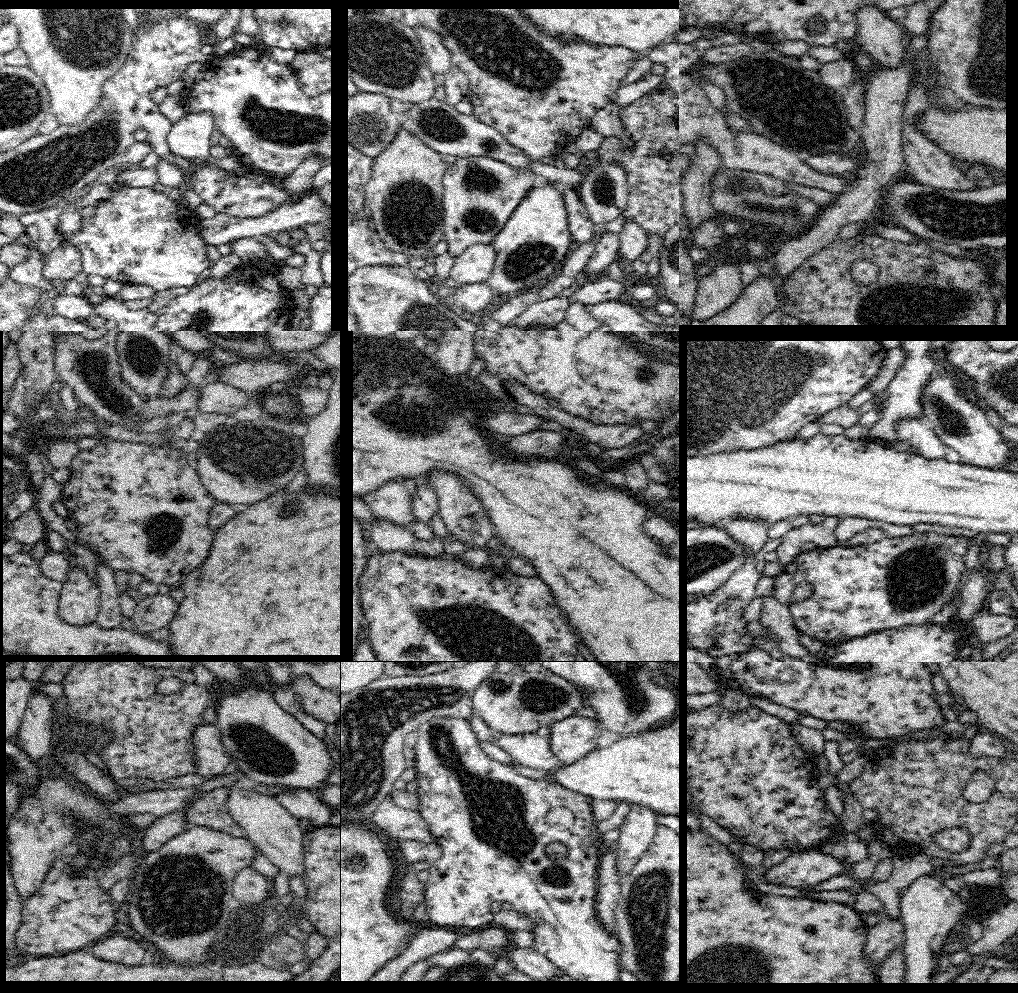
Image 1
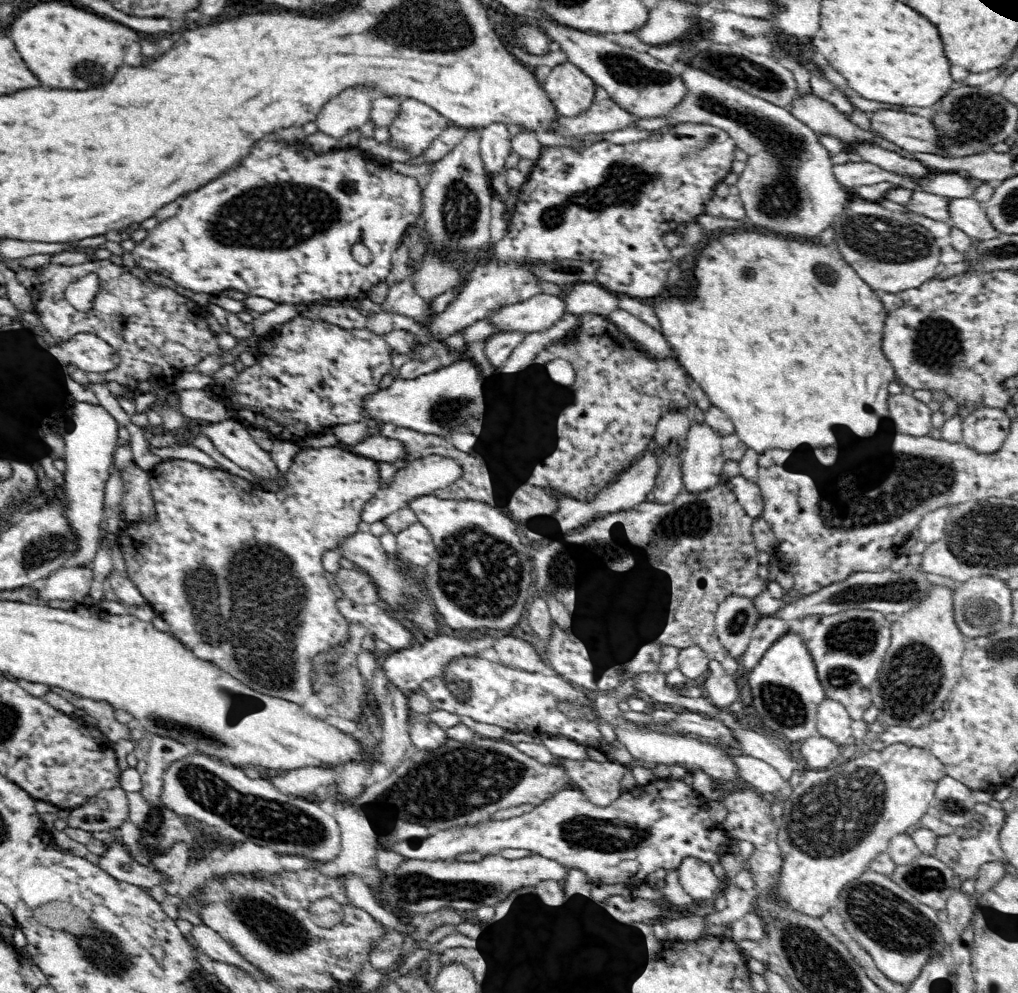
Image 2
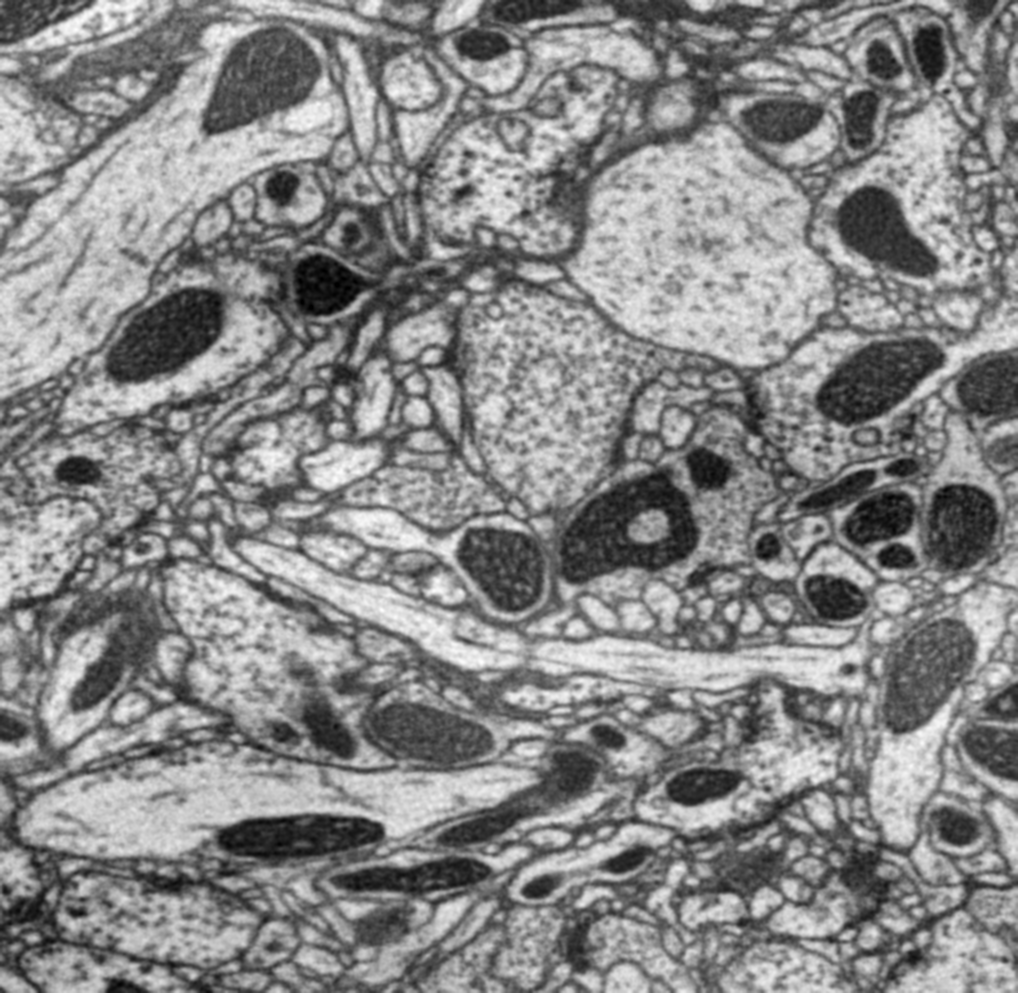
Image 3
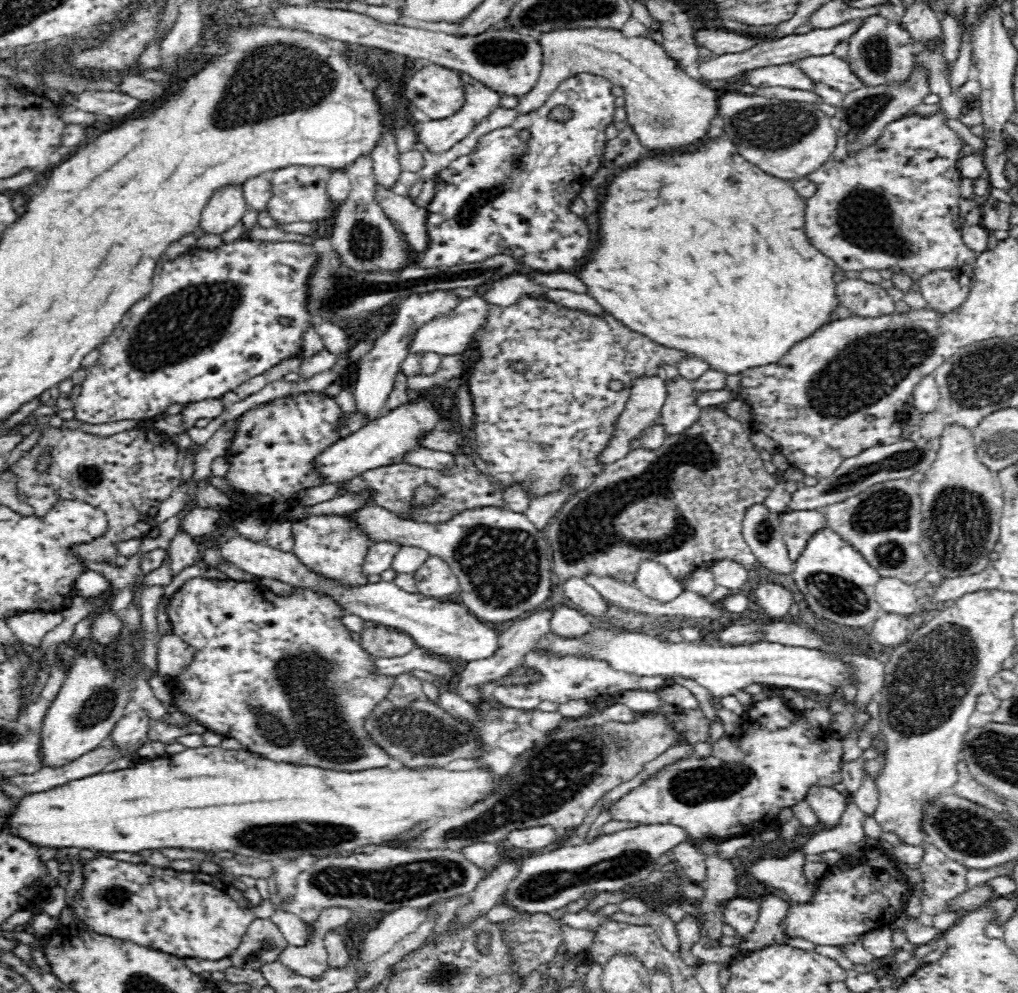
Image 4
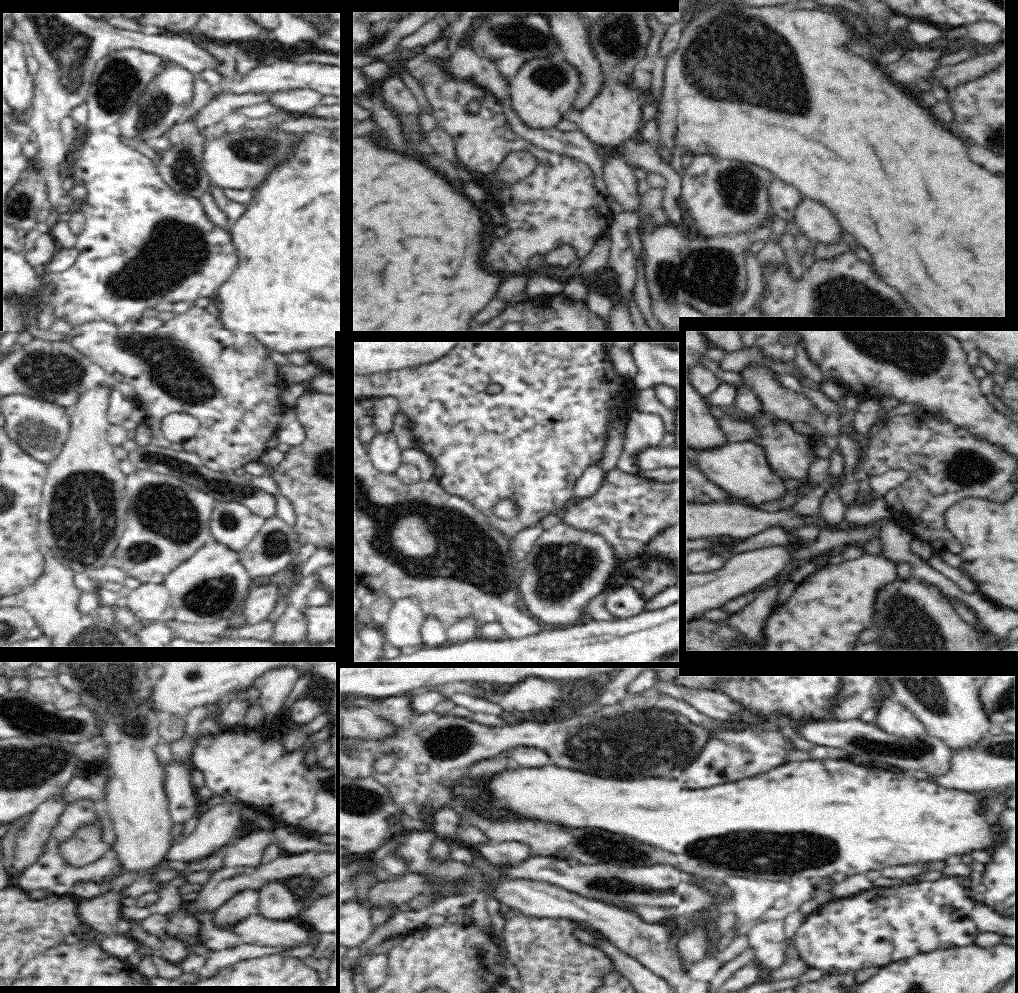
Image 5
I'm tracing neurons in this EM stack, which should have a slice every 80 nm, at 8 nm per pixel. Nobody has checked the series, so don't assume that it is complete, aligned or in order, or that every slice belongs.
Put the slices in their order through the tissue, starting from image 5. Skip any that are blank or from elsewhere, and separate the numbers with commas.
5, 3, 4, 2, 1

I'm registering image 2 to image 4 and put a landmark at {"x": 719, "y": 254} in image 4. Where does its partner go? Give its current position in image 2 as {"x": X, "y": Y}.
{"x": 787, "y": 329}

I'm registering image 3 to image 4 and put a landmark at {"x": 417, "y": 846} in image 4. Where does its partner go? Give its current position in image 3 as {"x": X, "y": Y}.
{"x": 432, "y": 843}

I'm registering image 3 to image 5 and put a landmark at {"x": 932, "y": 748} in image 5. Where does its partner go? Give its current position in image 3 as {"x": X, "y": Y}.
{"x": 104, "y": 728}

